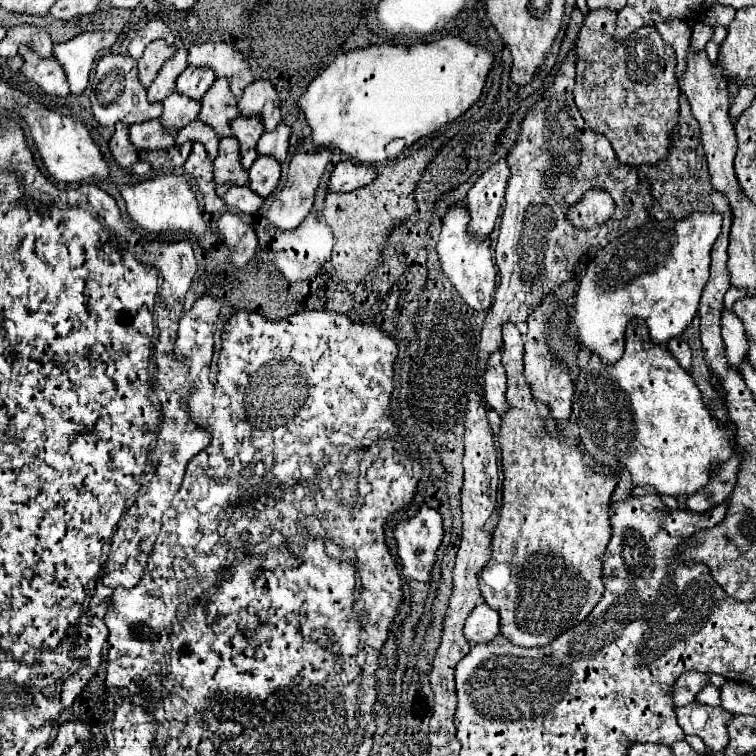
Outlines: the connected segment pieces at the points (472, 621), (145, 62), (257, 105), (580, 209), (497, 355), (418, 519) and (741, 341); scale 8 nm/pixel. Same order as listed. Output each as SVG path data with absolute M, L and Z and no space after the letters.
M479 602L469 614L463 634L471 644L485 644L493 640L499 634L499 612L489 608L485 602Z
M155 40L151 42L143 56L137 60L139 66L139 80L143 86L149 88L149 84L155 80L155 76L159 74L161 66L175 54L175 46L167 46L165 40Z
M267 80L251 82L243 98L239 100L239 110L245 116L261 116L265 130L273 130L281 122L281 108L279 108L279 94Z
M593 188L583 196L583 200L575 208L567 212L567 218L577 228L589 228L609 220L613 210L615 210L615 204L611 196L601 188Z
M493 352L491 358L487 360L487 372L483 376L483 390L485 390L487 406L493 408L499 416L503 416L509 408L505 400L505 388L507 388L507 378L505 378L505 368L501 366L501 352Z
M421 506L419 514L403 520L401 524L397 524L395 528L395 540L397 540L397 550L399 550L399 558L401 558L401 572L407 580L417 580L417 582L429 582L431 580L431 568L437 560L437 550L443 542L443 518L437 510L429 508L429 506Z
M723 308L723 316L721 316L721 336L725 342L729 366L739 372L739 364L747 356L749 344L745 340L745 330L743 330L741 320L727 308Z

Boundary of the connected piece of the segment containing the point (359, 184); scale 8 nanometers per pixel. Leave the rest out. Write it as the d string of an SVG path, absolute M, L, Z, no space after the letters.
M339 162L331 174L329 190L331 192L351 192L367 186L377 176L375 168L355 164L355 162Z

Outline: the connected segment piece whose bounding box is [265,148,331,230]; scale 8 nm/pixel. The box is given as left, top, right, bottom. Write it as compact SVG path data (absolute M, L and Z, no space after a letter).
M321 150L321 152L311 152L311 154L295 154L291 164L289 164L289 176L287 176L287 182L283 186L283 190L275 196L271 208L267 210L267 220L269 224L273 224L275 228L281 228L281 230L295 230L303 218L309 214L313 202L315 202L315 192L317 192L317 186L321 182L321 176L327 168L327 164L331 162L331 150Z

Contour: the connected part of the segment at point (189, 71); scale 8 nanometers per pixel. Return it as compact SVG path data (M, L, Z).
M187 66L183 74L177 78L177 92L185 94L193 100L201 100L209 86L215 82L215 72L211 68L195 68Z

